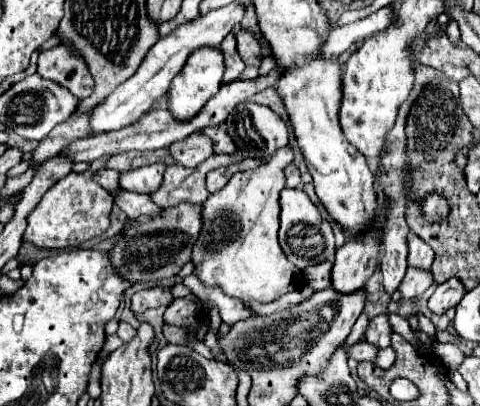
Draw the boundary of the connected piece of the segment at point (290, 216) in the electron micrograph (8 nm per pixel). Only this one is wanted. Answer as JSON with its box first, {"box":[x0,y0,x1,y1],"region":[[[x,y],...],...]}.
{"box":[280,189,322,261],"region":[[[282,189],[280,191],[280,245],[284,249],[284,253],[290,257],[290,261],[294,261],[294,247],[302,247],[302,245],[294,245],[294,237],[296,233],[290,233],[294,225],[298,223],[306,223],[312,227],[318,227],[322,223],[322,215],[318,211],[318,207],[310,201],[310,197],[302,191],[302,189]]]}

